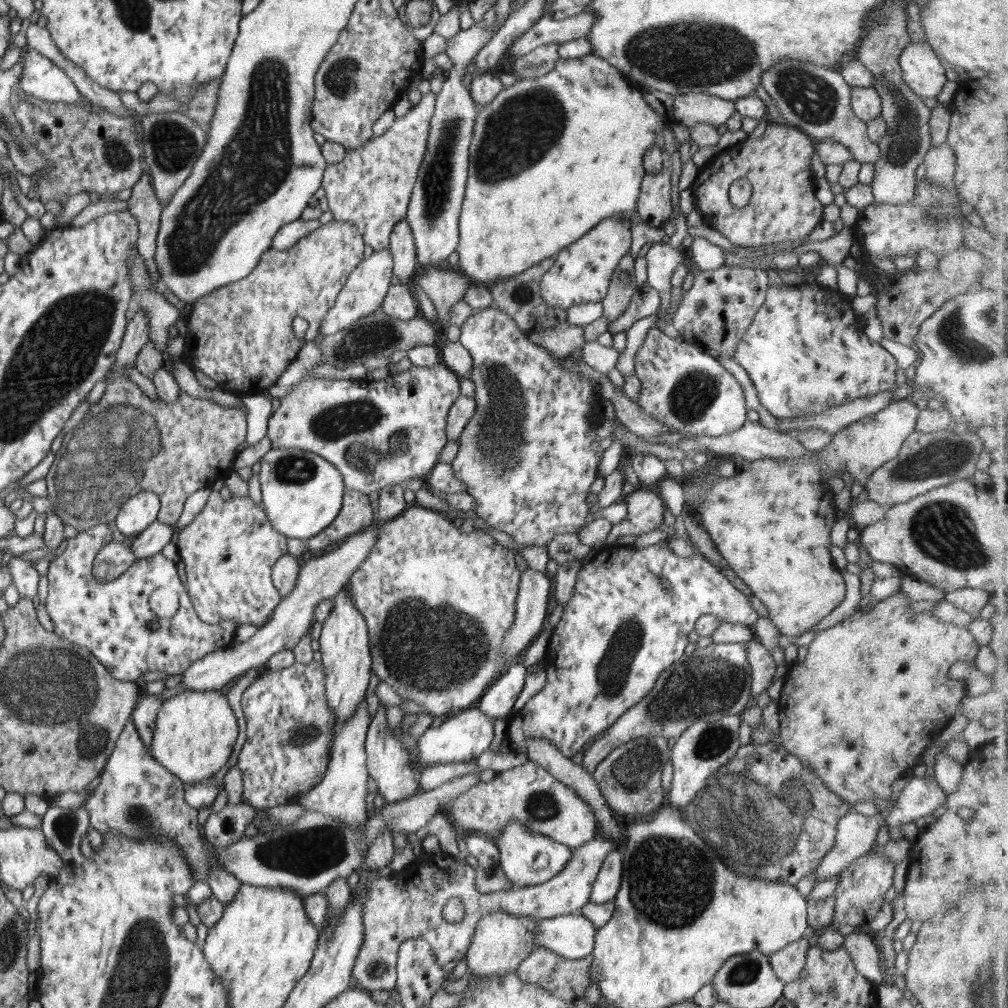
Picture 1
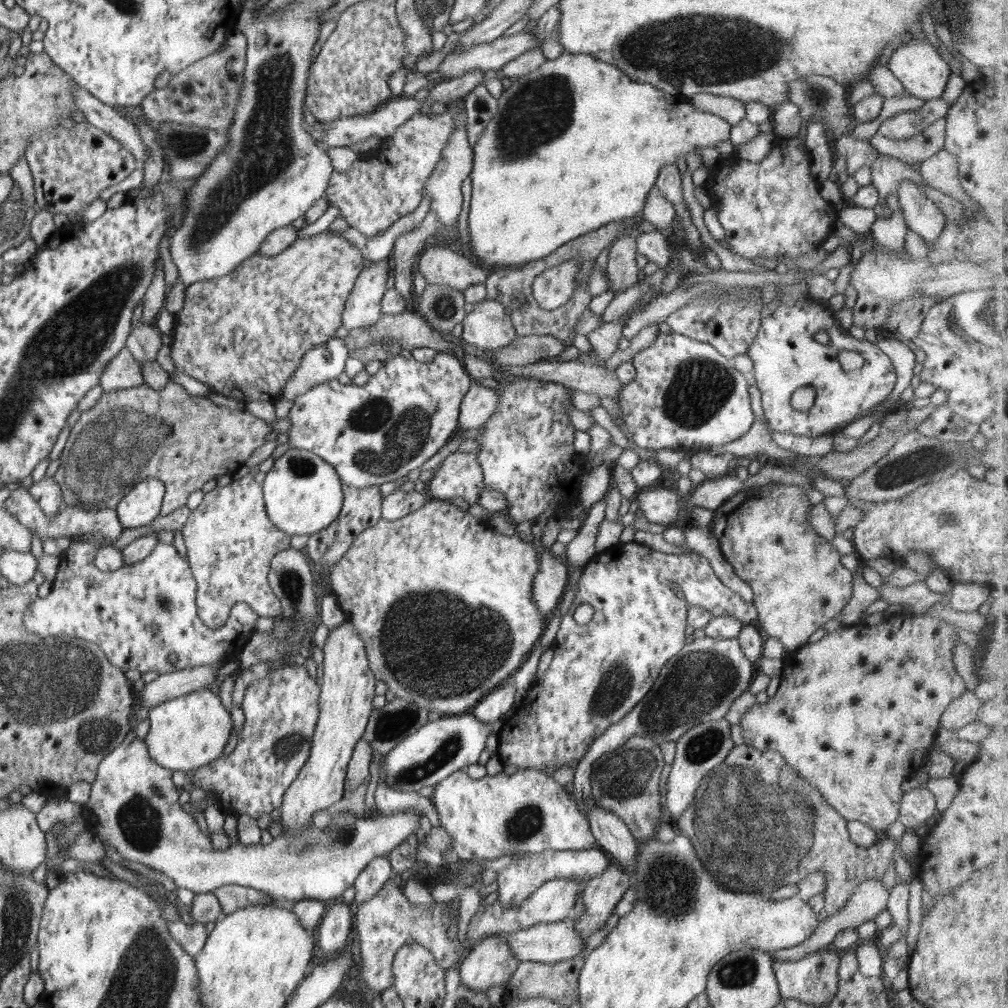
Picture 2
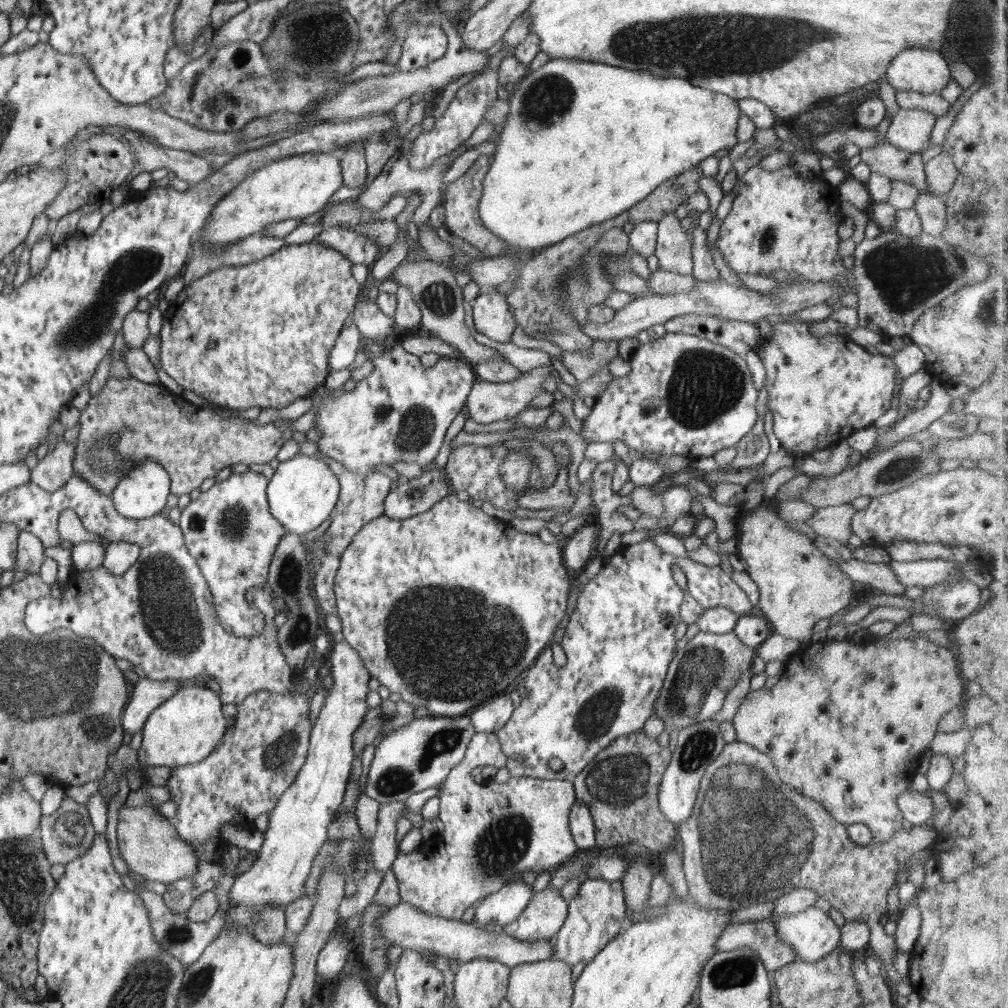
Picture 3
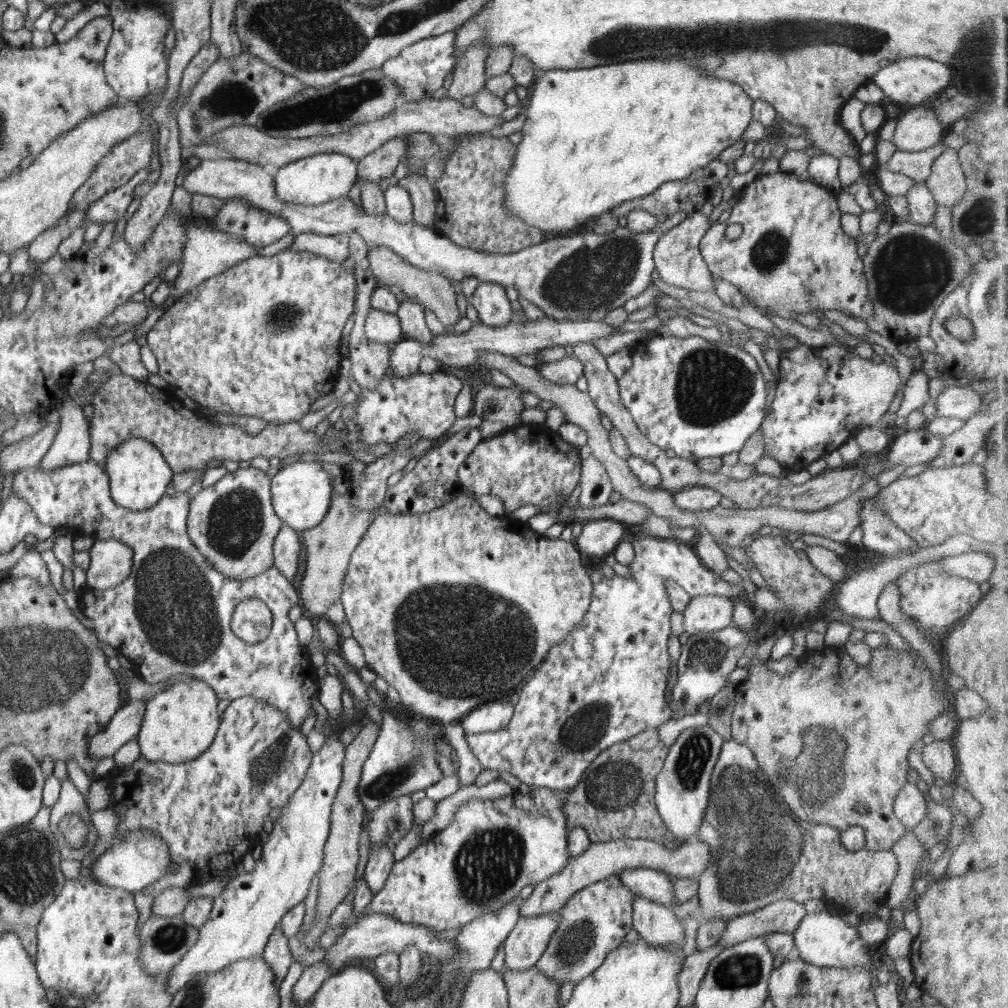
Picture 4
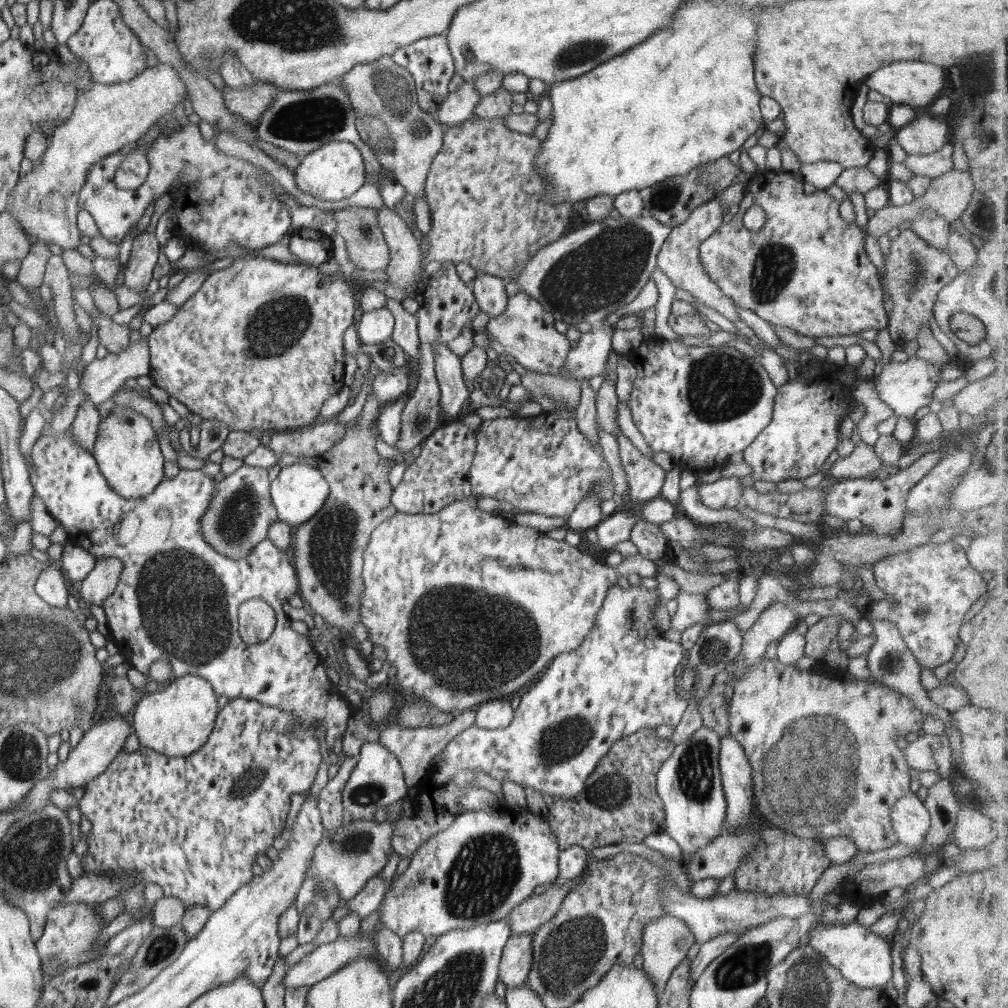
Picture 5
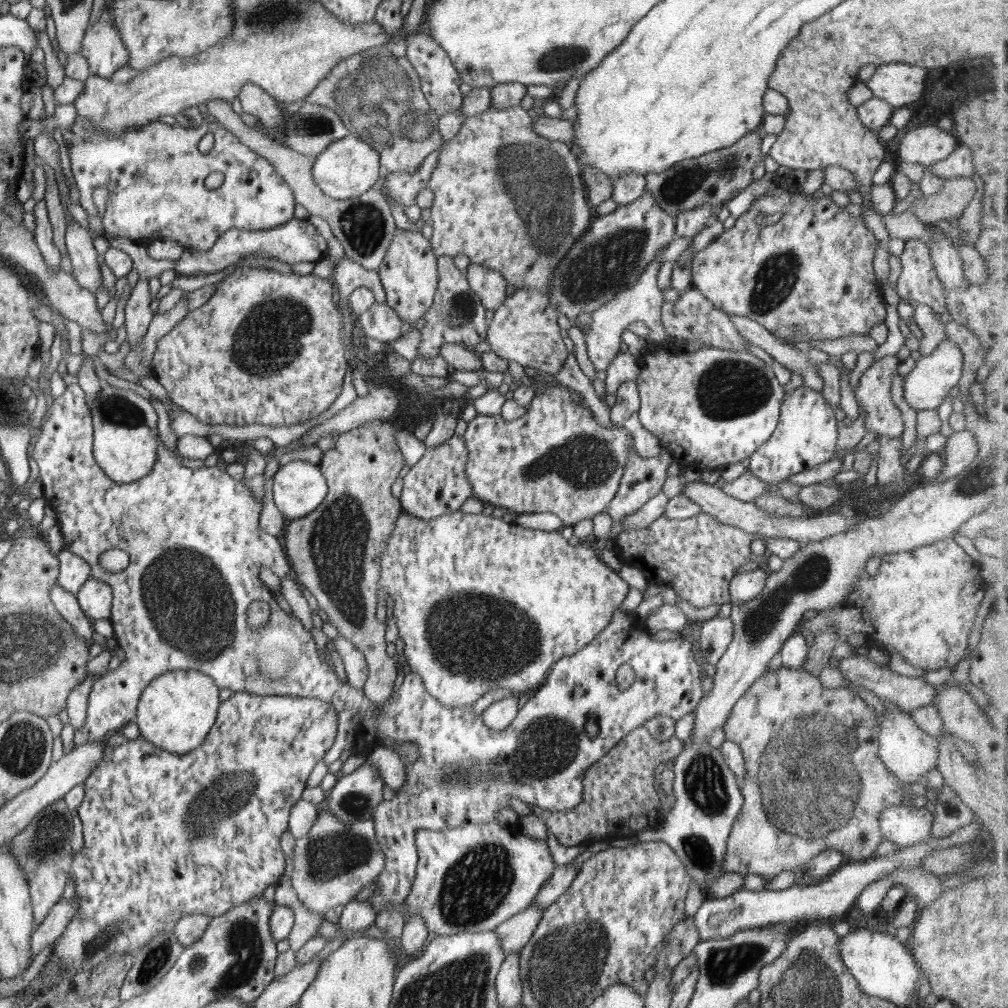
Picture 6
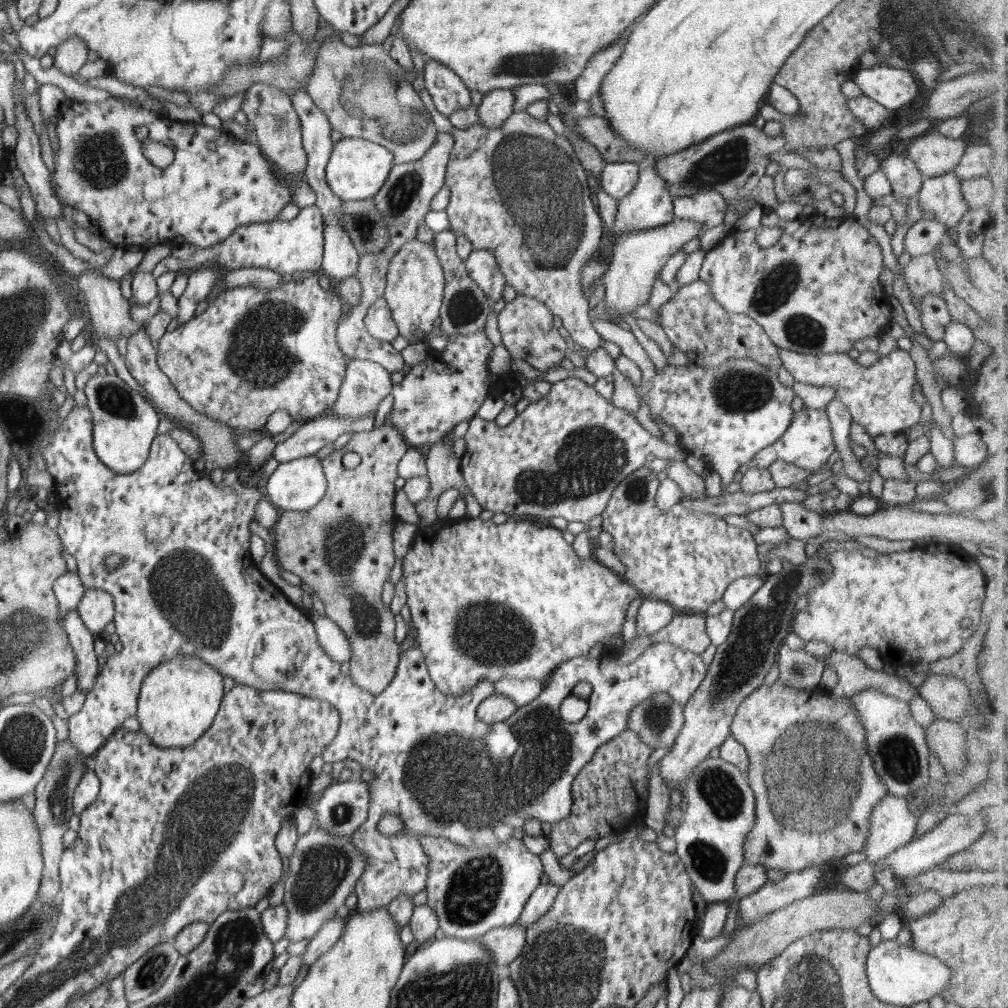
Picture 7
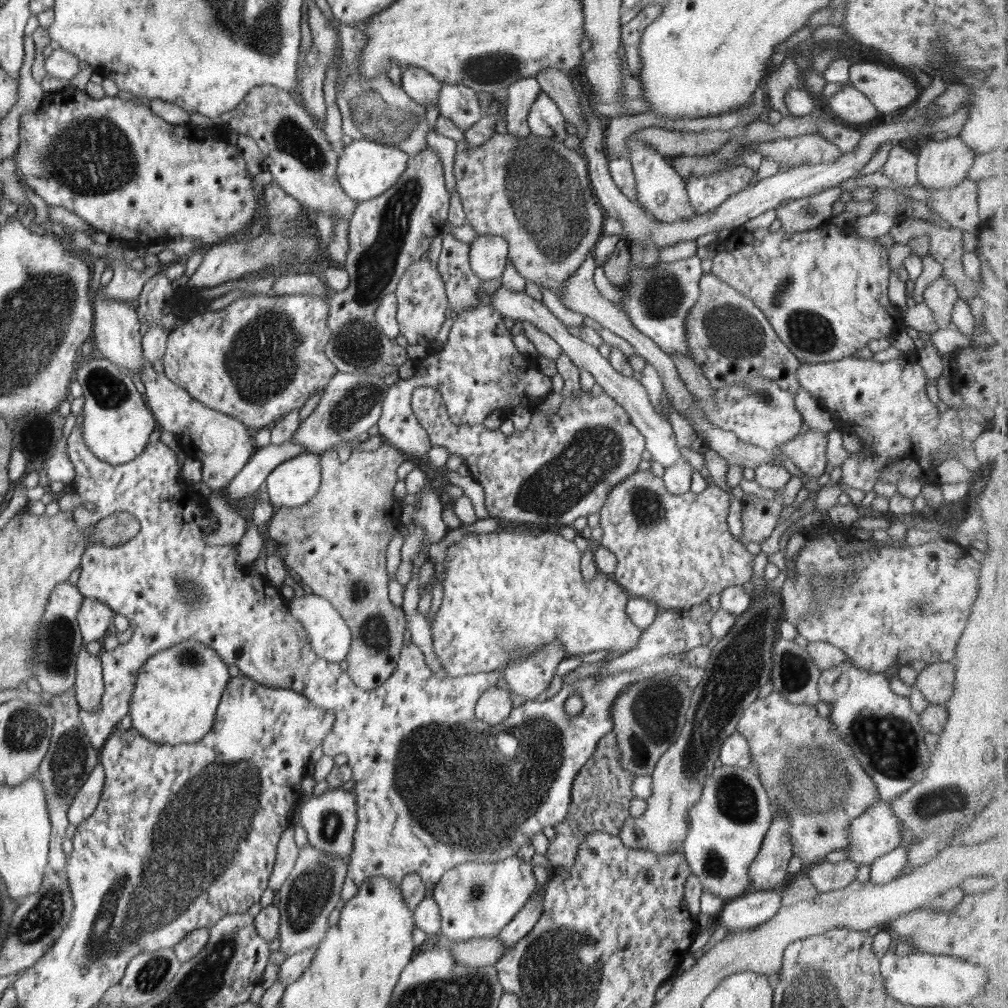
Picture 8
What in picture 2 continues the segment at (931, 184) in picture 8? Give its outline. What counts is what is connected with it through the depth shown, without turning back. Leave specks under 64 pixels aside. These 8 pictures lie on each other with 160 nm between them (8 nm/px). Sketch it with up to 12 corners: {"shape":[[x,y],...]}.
{"shape":[[942,98],[925,101],[884,121],[876,134],[914,137],[949,106]]}

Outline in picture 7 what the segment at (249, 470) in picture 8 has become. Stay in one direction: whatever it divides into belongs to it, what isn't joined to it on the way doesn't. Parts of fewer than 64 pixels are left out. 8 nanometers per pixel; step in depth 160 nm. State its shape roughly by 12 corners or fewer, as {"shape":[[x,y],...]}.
{"shape":[[375,414],[306,420],[276,445],[284,463],[313,456],[344,433],[370,432]]}

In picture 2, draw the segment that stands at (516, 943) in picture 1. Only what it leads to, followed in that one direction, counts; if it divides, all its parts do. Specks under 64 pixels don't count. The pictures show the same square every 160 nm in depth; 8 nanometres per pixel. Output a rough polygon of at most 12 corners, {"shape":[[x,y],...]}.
{"shape":[[506,936],[474,944],[459,975],[470,990],[506,987],[519,964]]}

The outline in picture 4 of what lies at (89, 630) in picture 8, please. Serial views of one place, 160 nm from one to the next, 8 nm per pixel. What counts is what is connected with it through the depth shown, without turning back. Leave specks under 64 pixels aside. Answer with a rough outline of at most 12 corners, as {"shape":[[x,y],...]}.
{"shape":[[116,539],[89,550],[87,588],[118,586],[133,552]]}

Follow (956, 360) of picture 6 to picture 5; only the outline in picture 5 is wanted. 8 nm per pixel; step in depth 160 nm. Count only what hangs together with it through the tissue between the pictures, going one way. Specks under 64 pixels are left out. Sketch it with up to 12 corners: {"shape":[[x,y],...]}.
{"shape":[[915,356],[879,365],[871,381],[896,416],[932,403],[940,372]]}

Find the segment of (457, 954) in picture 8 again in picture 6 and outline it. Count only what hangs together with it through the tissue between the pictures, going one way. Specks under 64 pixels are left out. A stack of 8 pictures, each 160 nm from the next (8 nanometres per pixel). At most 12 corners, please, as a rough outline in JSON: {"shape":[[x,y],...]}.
{"shape":[[534,901],[493,930],[505,956],[520,953],[542,918]]}

